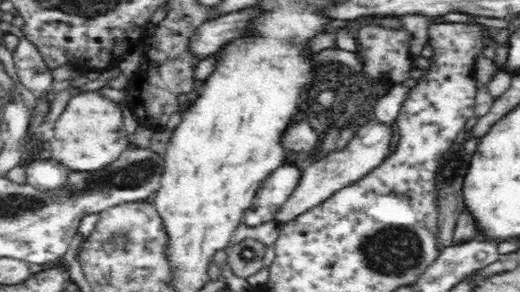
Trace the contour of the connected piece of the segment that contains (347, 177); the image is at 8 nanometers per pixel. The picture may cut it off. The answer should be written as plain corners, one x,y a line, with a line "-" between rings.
377,119
356,129
354,137
345,148
309,165
302,172
297,188
289,196
288,201
281,206
280,212
276,214
276,222
282,224
293,220
297,215
311,210
325,199
330,198
337,190
351,186
352,182
369,174
370,170
377,168
387,158
388,150
391,150
391,140
393,140
392,126
387,126

